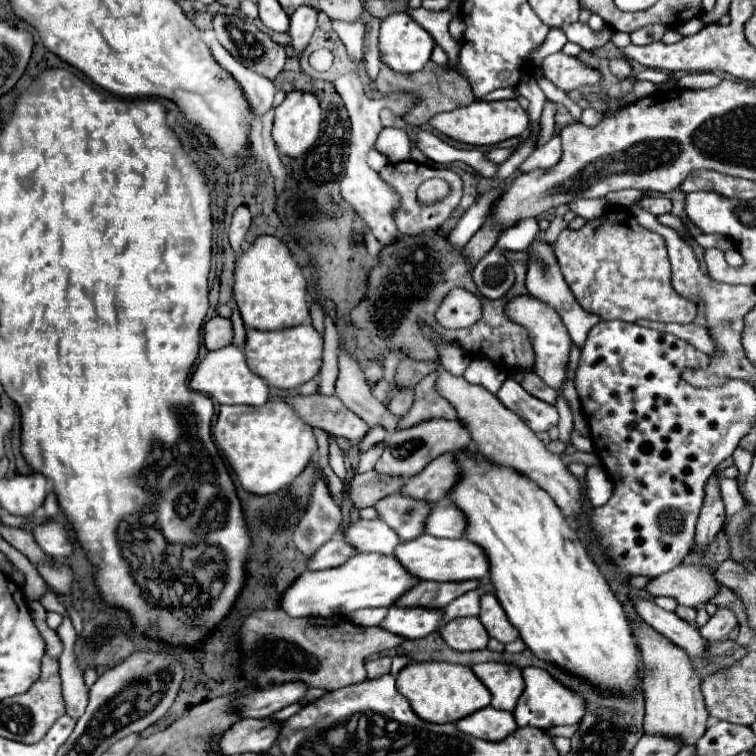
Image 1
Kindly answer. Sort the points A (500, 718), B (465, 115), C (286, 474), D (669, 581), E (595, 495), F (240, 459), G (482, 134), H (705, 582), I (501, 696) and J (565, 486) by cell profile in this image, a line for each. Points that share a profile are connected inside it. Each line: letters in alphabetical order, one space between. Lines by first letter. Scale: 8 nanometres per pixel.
A
B G
C F
D H
E
I
J

